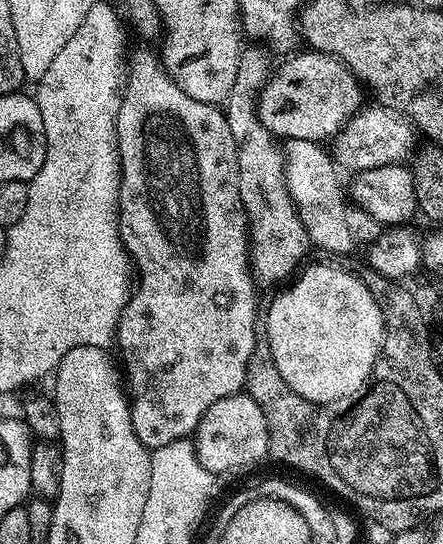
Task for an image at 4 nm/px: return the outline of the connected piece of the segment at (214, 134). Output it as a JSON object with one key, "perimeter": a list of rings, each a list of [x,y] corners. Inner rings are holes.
{"perimeter":[[[131,49],[128,54],[128,69],[126,71],[126,84],[122,92],[122,103],[120,104],[120,112],[118,118],[114,122],[116,131],[116,141],[118,143],[118,170],[121,172],[120,188],[118,189],[118,235],[122,237],[122,247],[125,248],[127,255],[132,263],[133,269],[136,271],[136,285],[133,287],[131,296],[126,302],[126,307],[122,309],[122,315],[118,321],[116,331],[116,347],[122,353],[122,362],[120,358],[120,366],[124,371],[125,381],[128,383],[128,398],[130,403],[130,415],[132,416],[132,424],[136,436],[140,440],[140,444],[144,444],[147,450],[153,452],[164,448],[164,444],[172,444],[180,442],[182,436],[188,436],[190,433],[197,431],[202,417],[218,400],[224,400],[233,394],[243,393],[246,384],[246,369],[248,368],[248,360],[252,360],[252,352],[256,343],[259,341],[260,334],[254,329],[259,329],[260,314],[258,318],[258,290],[254,287],[256,283],[256,274],[252,269],[252,241],[248,233],[248,218],[243,213],[242,200],[240,198],[240,184],[238,183],[238,145],[236,140],[232,140],[232,128],[228,128],[228,120],[225,113],[221,109],[212,109],[208,104],[204,104],[200,100],[194,100],[192,96],[188,96],[188,92],[184,92],[178,86],[176,80],[167,72],[165,66],[162,65],[162,59],[157,53],[154,54],[150,50],[134,50]]]}

